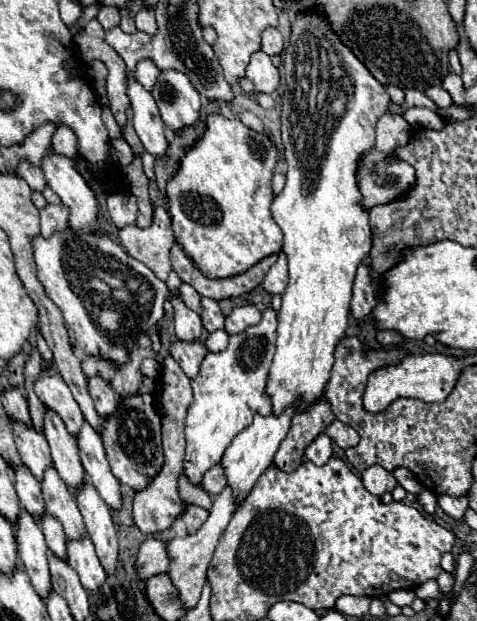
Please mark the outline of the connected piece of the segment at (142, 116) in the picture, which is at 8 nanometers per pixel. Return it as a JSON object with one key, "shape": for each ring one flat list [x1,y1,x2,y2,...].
{"shape":[[128,74,126,86,128,86,126,92,130,98,130,106,134,112,134,128,144,144,144,150,154,156,162,156,168,148,168,140,164,134,164,122,160,118,152,94,132,74]]}

